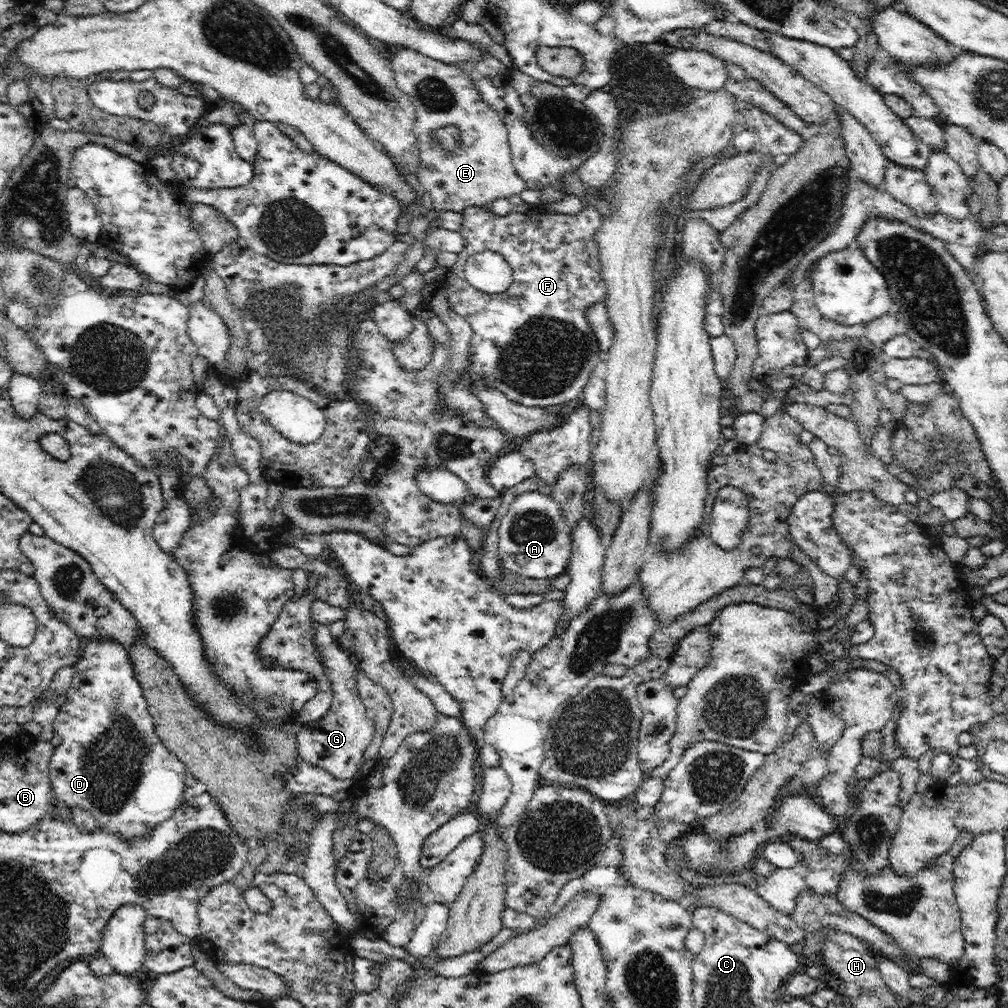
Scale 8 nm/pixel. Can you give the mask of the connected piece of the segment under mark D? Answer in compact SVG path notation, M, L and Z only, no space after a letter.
M92 636L92 638L85 641L82 647L82 656L75 662L73 679L71 685L67 690L65 697L66 702L59 707L59 713L53 720L52 726L56 734L60 736L61 744L58 745L51 756L49 762L49 779L57 796L57 800L66 803L68 807L80 807L88 810L94 815L94 819L98 821L98 827L108 831L118 837L126 840L139 839L140 837L147 837L149 832L154 827L170 818L174 811L181 805L183 801L183 792L186 790L186 768L185 764L172 754L168 747L161 741L161 738L155 733L154 719L149 713L146 699L143 695L142 687L135 678L134 667L127 654L128 648L118 643L112 638L100 638L99 636Z

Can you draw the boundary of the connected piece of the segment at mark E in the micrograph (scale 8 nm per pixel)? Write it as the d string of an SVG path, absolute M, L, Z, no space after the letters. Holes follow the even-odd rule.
M403 47L397 51L396 49L388 49L387 53L390 55L391 66L393 67L393 71L395 72L394 78L398 88L405 92L410 100L413 102L413 105L416 109L416 122L415 122L415 135L417 138L417 145L419 150L419 165L418 165L418 181L420 185L424 186L425 192L429 192L430 196L433 200L433 208L437 211L446 211L452 210L452 212L463 212L466 207L469 206L484 206L484 204L490 204L490 202L494 202L494 200L498 198L509 198L510 196L520 195L523 190L529 188L522 178L518 176L517 170L514 168L513 162L511 161L511 150L508 140L508 129L506 129L506 123L502 120L502 117L496 113L496 109L492 107L492 105L488 105L484 99L482 99L482 95L478 93L478 89L476 89L476 85L472 82L472 79L464 73L464 69L462 67L458 67L458 65L448 64L442 62L435 58L430 58L422 54L418 53L417 50ZM446 125L454 125L460 129L460 139L458 140L458 150L452 150L450 154L447 154L443 148L437 144L437 140L433 138L433 134L436 129L441 129Z

